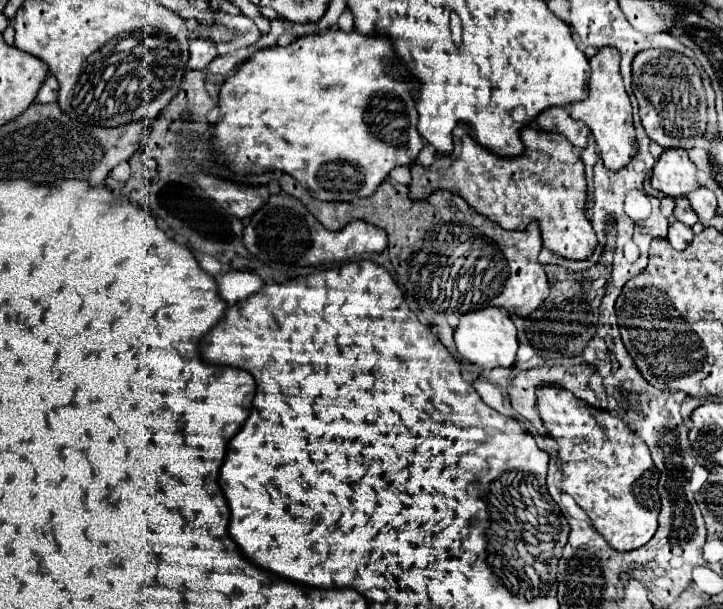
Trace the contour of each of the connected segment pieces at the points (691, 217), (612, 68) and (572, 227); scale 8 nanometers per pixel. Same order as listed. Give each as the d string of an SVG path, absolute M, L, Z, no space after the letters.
M677 198L675 200L675 212L673 212L675 220L687 224L687 226L693 226L699 218L695 218L695 212L691 210L691 204L687 198Z
M601 48L591 60L591 76L589 76L589 98L577 104L571 104L569 114L575 120L585 122L595 140L601 148L601 158L607 170L619 172L625 168L631 158L637 154L637 140L635 140L635 128L631 120L631 102L623 88L623 80L619 74L619 52L615 48Z
M459 124L453 130L455 150L451 156L439 156L431 168L411 166L411 200L427 200L437 190L449 190L505 230L525 230L531 222L537 222L543 248L567 260L587 260L599 240L585 216L587 182L579 150L565 136L537 132L529 126L521 132L527 146L525 154L519 158L499 158L479 146L469 130L467 124Z

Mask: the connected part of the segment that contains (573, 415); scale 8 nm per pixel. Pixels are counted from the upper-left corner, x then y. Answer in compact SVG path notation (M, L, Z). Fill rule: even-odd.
M559 386L539 388L537 390L537 408L539 408L539 416L543 420L543 426L547 428L547 434L559 444L557 454L561 458L561 472L563 472L561 490L575 498L575 502L591 518L593 528L617 552L629 552L629 550L635 550L635 548L647 544L657 530L659 472L657 472L643 440L639 440L635 436L635 432L631 432L627 426L623 428L621 422L615 420L609 412L589 406L587 402L575 398L571 392L563 390Z

